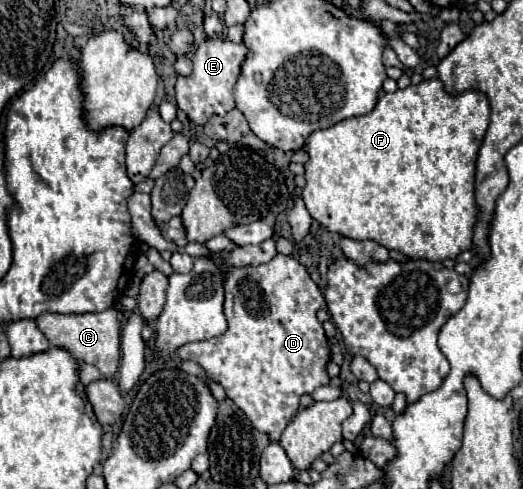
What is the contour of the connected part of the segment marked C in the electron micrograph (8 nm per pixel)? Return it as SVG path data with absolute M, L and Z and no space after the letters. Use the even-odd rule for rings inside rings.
M105 309L99 313L41 313L37 317L39 329L47 335L49 343L53 347L65 347L75 359L83 363L91 363L99 367L105 379L113 379L113 375L119 371L121 361L121 323L117 319L117 309Z

